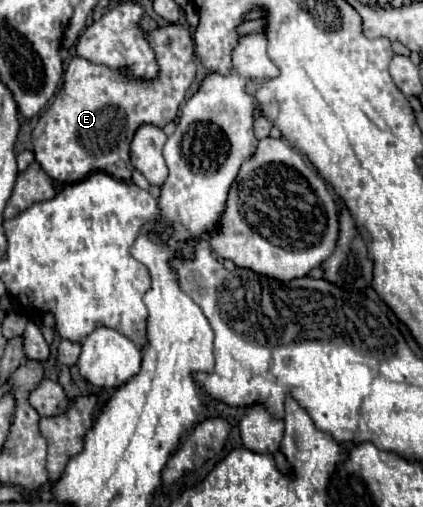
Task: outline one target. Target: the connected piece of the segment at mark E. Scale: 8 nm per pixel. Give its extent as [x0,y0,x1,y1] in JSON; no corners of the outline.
[32,24,196,184]

